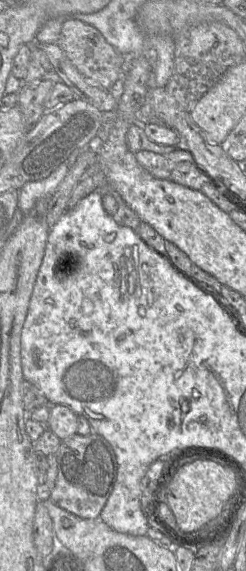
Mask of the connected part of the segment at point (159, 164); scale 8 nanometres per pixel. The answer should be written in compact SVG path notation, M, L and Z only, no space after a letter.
M178 148L166 154L139 151L135 157L145 170L158 179L169 179L173 169L181 162L195 163L189 150Z

